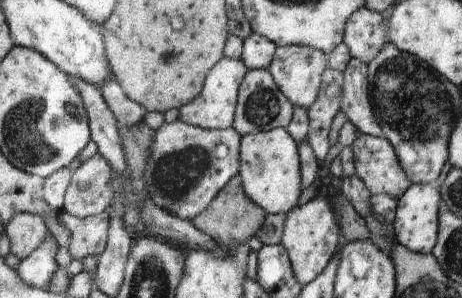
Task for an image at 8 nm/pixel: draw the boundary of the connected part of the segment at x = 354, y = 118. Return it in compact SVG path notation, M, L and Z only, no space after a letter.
M350 58L342 73L339 111L346 115L346 119L355 125L360 133L374 137L382 136L382 128L369 100L367 65L356 58Z

